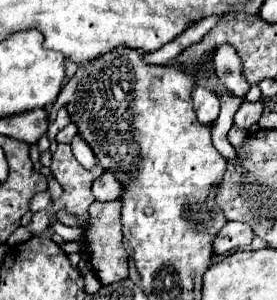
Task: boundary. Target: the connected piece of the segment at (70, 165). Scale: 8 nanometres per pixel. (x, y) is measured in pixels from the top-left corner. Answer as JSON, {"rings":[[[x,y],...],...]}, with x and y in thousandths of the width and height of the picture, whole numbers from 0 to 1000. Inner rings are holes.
{"rings":[[[209,477],[209,497],[188,517],[181,563],[231,630],[217,663],[195,670],[188,717],[202,723],[217,697],[238,697],[253,717],[296,737],[296,757],[318,757],[318,690],[339,677],[332,610],[375,577],[375,557],[347,543],[332,563],[303,563],[274,537],[253,483]]]}

